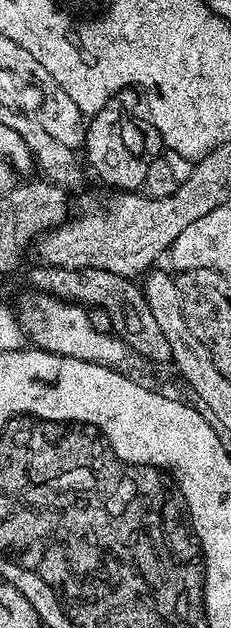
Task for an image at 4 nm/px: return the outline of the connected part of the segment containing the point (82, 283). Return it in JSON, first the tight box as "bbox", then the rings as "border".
{"bbox":[32,266,171,364],"border":[[[44,266],[39,269],[32,274],[32,282],[36,285],[33,287],[39,293],[53,294],[56,298],[85,307],[103,307],[113,321],[117,337],[122,339],[137,357],[148,358],[160,364],[171,361],[170,344],[150,311],[143,289],[133,279],[98,268],[62,269],[57,266]]]}

